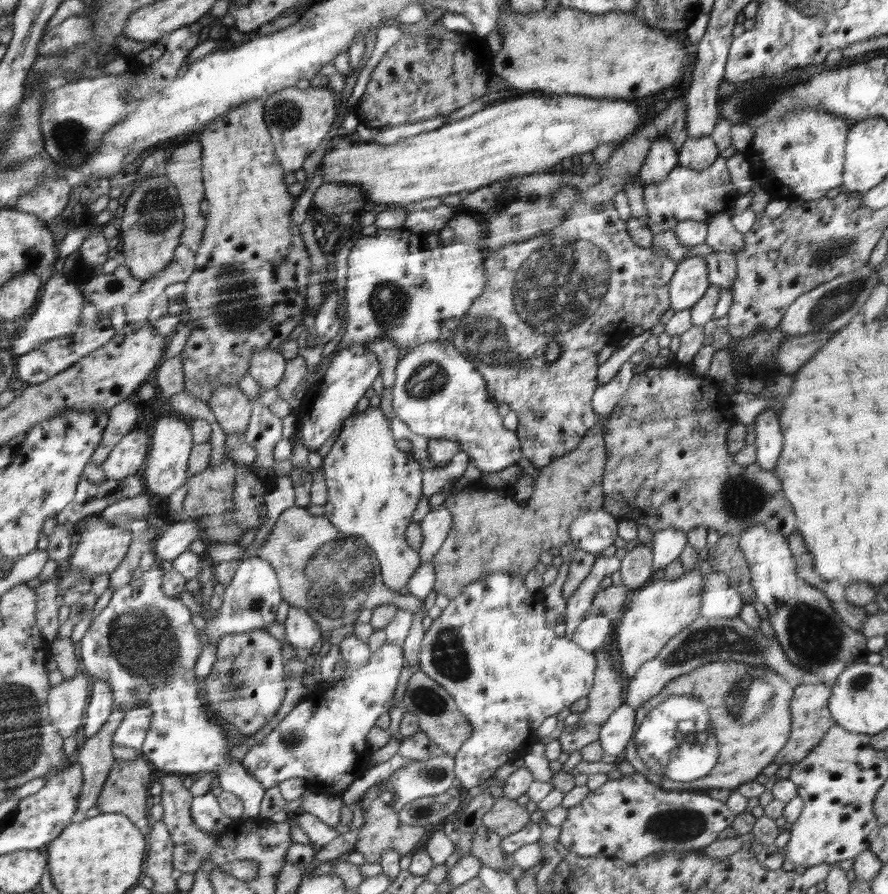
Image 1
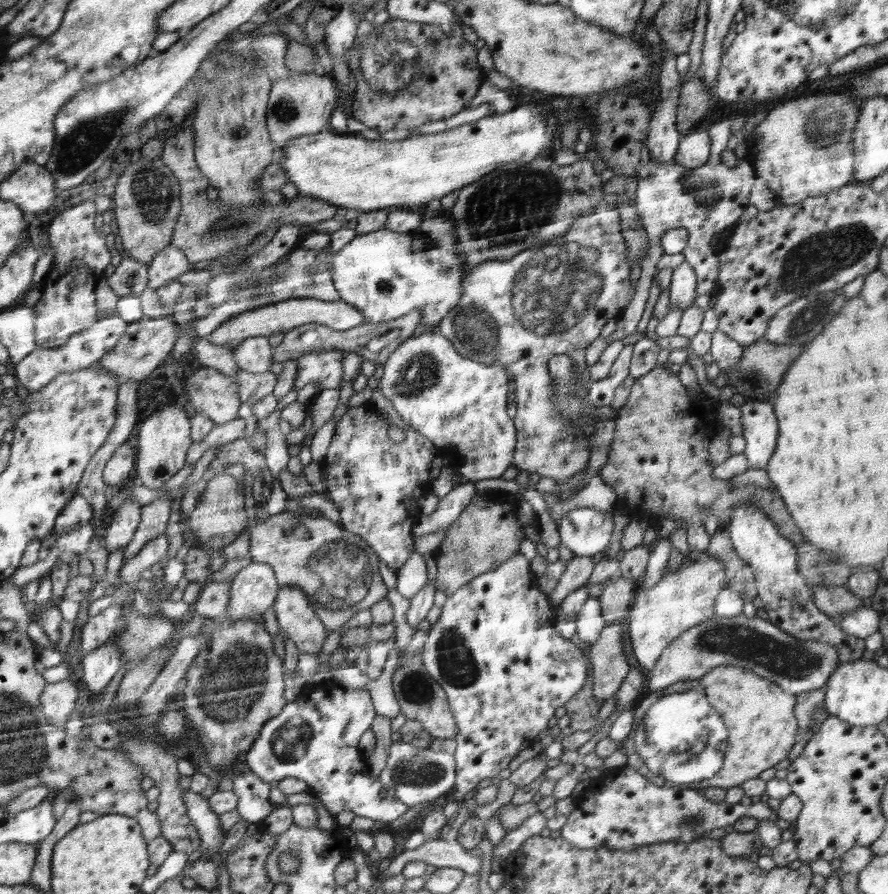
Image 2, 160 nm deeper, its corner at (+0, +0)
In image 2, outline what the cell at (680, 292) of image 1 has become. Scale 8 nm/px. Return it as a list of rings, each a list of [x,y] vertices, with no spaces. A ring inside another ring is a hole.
[[[685,261],[673,269],[673,281],[669,284],[669,298],[672,305],[676,305],[684,310],[684,308],[694,304],[697,278],[693,267]]]

